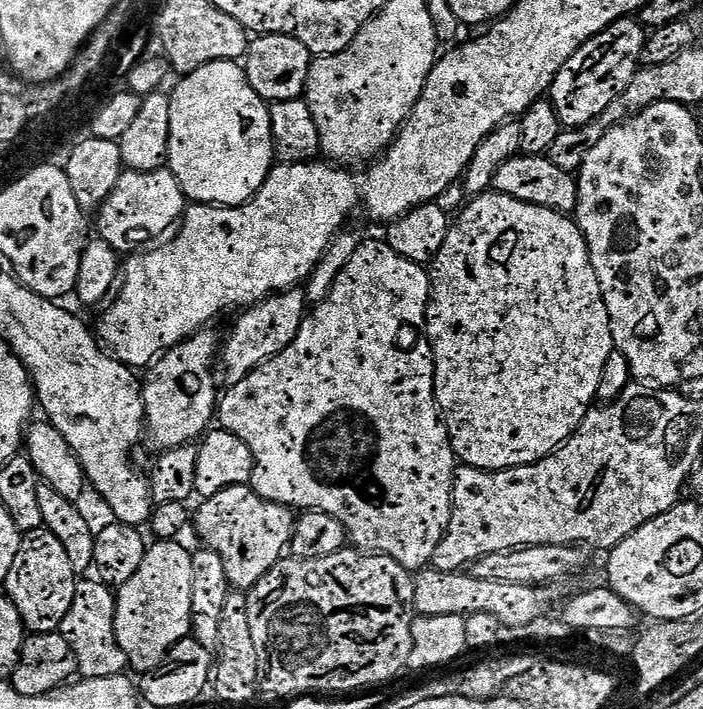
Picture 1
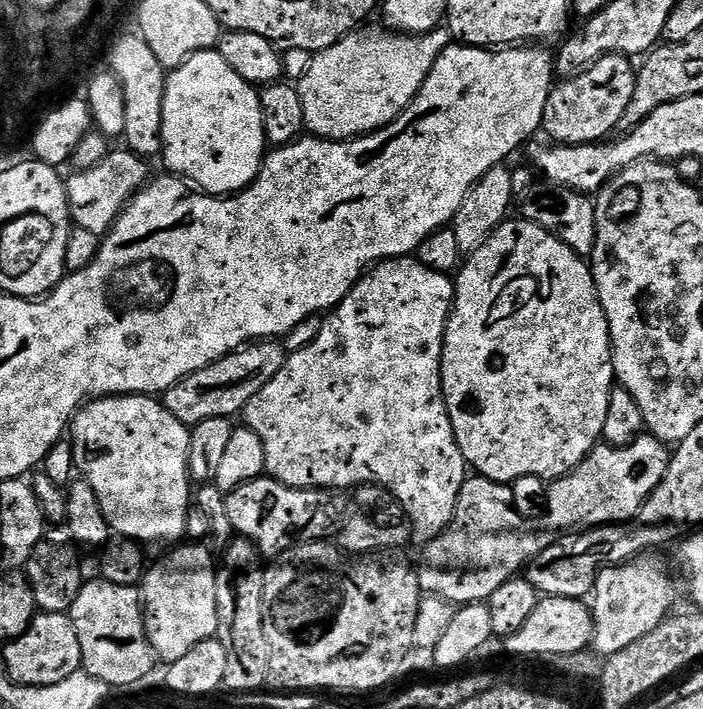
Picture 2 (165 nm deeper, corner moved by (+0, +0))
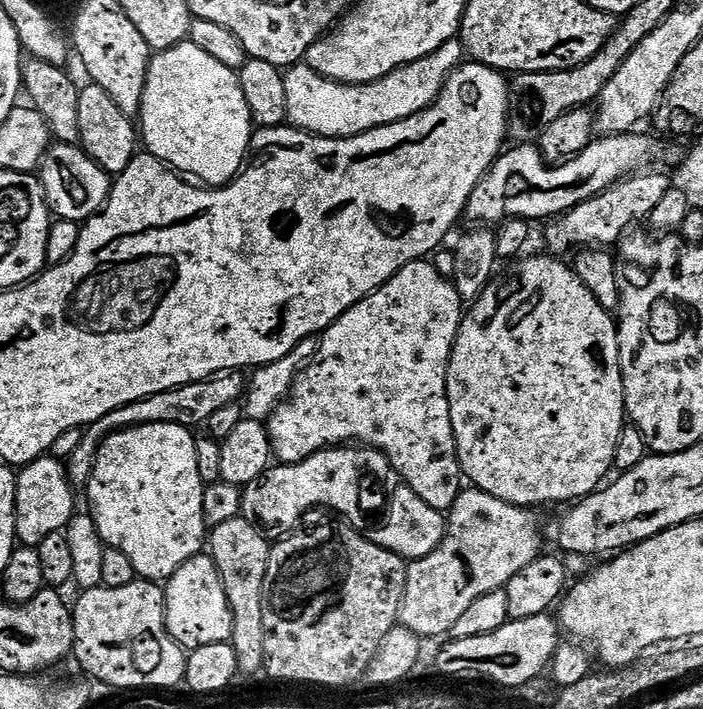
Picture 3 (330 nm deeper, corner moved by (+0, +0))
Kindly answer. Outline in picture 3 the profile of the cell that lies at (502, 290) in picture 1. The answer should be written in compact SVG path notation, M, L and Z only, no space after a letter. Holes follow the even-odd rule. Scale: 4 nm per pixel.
M551 254L543 255L525 255L515 265L517 268L513 272L506 273L502 278L501 276L493 278L489 282L484 292L463 313L448 363L450 422L454 426L456 453L460 459L461 473L467 479L469 476L472 479L471 483L486 494L529 510L535 509L537 507L535 504L565 503L564 505L567 505L569 502L583 500L585 496L597 491L609 479L608 471L610 473L613 471L618 438L622 438L622 430L626 427L624 383L620 369L620 333L617 321L613 313L603 308L598 298L594 298L594 294L590 294L590 290L582 286L582 278L578 278L575 267L568 265L567 268L563 259Z

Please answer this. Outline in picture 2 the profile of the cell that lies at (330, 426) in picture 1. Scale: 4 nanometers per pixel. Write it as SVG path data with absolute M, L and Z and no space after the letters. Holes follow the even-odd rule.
M397 256L394 260L381 260L379 264L368 269L360 277L355 286L342 298L342 302L323 317L324 325L318 330L318 338L312 344L291 353L285 359L282 370L250 398L242 413L243 423L258 438L262 438L262 450L266 452L265 473L271 479L282 482L287 488L322 488L325 490L353 490L361 486L375 486L387 495L393 496L400 504L404 517L408 520L410 536L420 546L427 546L432 540L446 531L449 522L454 518L454 510L458 502L458 494L466 479L464 455L454 438L454 426L450 422L450 414L446 410L440 363L444 349L444 332L448 328L448 317L452 315L452 302L456 298L456 285L453 277L446 272L430 270L430 266L422 266L422 262L412 256Z

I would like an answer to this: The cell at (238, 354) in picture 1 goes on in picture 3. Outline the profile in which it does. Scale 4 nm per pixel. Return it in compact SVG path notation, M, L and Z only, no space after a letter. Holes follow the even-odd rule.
M237 370L219 372L198 382L190 382L177 388L162 390L162 394L150 394L146 398L138 398L138 402L126 402L126 406L118 406L118 410L110 410L110 414L98 418L95 424L87 425L82 442L78 442L78 450L74 450L74 454L70 454L66 461L68 480L72 483L73 489L87 489L98 450L104 439L112 432L120 432L123 428L132 428L143 424L177 424L192 430L195 429L195 424L207 425L210 414L222 410L222 406L237 403L245 395L245 392L245 373Z

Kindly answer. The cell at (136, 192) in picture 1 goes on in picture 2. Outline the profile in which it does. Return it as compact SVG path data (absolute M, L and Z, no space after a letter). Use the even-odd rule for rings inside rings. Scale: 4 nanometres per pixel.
M127 150L109 151L107 158L98 162L90 170L73 171L66 180L68 190L68 210L72 214L75 227L85 228L103 237L112 229L112 224L124 213L124 207L136 193L148 183L149 161L143 156L135 156Z

